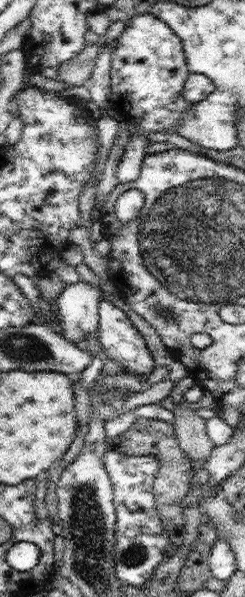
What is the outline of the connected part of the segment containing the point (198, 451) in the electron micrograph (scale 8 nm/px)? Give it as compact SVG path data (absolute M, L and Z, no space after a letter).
M182 399L180 402L169 405L174 413L174 424L177 440L180 448L192 461L208 461L210 453L214 449L213 442L208 438L206 431L206 420L200 417L198 411L188 406L188 401Z

